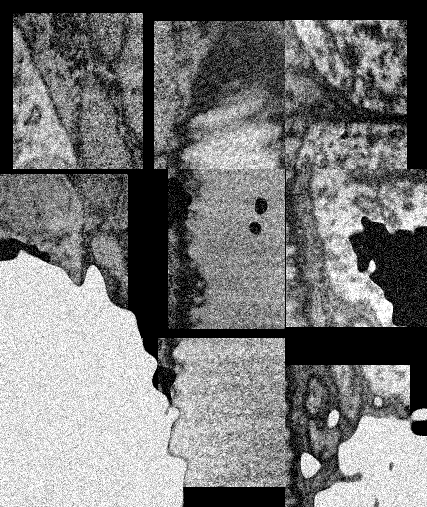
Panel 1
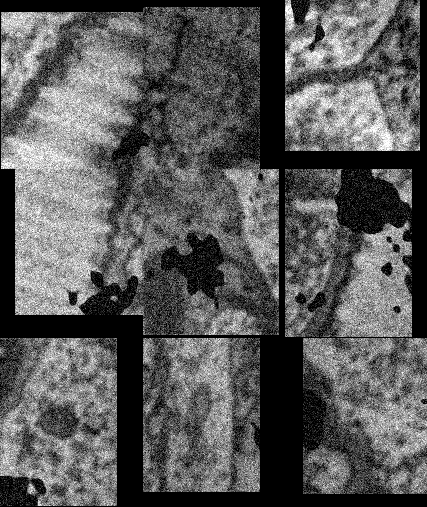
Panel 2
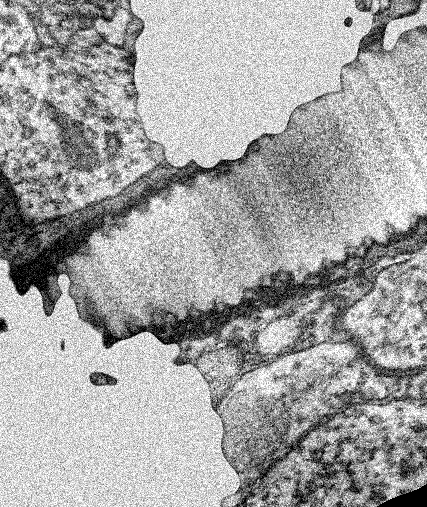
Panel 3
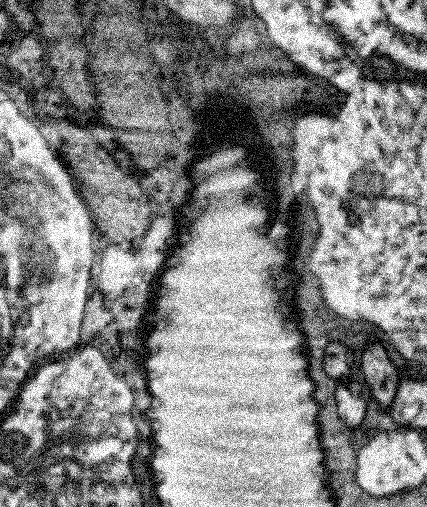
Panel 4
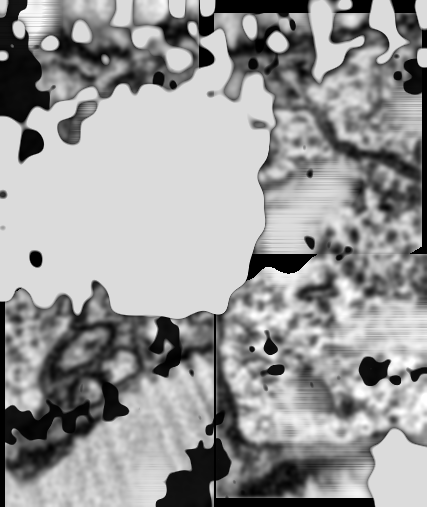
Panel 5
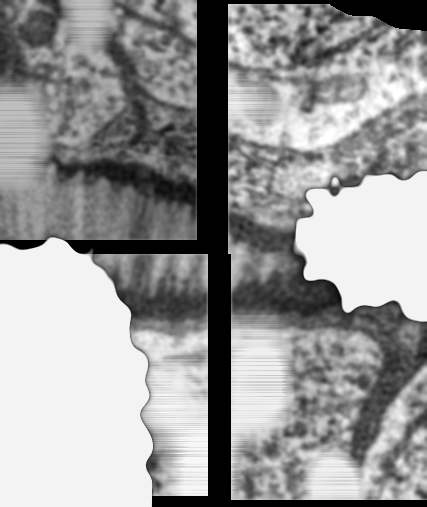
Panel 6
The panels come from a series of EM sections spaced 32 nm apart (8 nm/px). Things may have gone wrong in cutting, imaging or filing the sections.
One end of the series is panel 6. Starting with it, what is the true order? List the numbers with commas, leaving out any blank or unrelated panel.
6, 2, 4, 5, 3, 1

